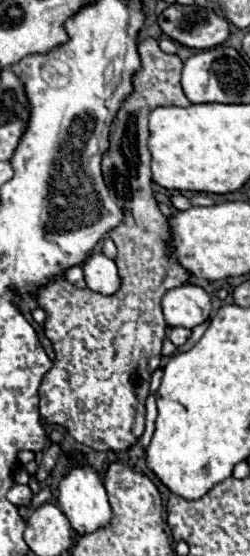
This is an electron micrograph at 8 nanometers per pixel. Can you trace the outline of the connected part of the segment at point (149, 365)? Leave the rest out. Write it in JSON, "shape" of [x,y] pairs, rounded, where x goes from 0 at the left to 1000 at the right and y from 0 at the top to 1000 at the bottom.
{"shape":[[[580,68],[556,79],[564,122],[532,133],[532,165],[492,180],[436,241],[436,270],[412,277],[412,320],[444,345],[452,363],[500,378],[508,399],[524,406],[476,406],[436,417],[444,432],[468,442],[460,475],[476,486],[484,514],[460,529],[380,529],[348,518],[300,518],[252,496],[220,496],[204,507],[172,511],[148,522],[148,547],[188,561],[180,572],[180,604],[204,612],[220,629],[212,662],[172,676],[156,694],[156,741],[180,759],[252,766],[308,795],[364,802],[372,809],[508,809],[532,802],[580,773],[580,716],[596,709],[604,673],[644,662],[644,622],[660,612],[660,576],[644,561],[644,536],[668,522],[756,511],[764,489],[732,482],[708,464],[692,464],[692,414],[676,396],[644,385],[628,360],[604,342],[604,302],[596,302],[596,270],[588,270],[588,212],[628,191],[732,191],[764,183],[740,180],[724,162],[724,122],[732,112],[716,101],[676,101],[636,90],[620,68]]]}

